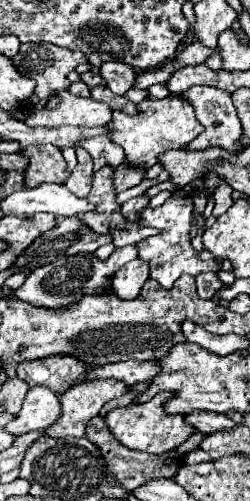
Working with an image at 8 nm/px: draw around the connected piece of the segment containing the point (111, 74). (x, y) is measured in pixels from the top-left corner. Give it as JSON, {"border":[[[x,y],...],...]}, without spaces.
{"border":[[[108,61],[100,67],[100,75],[106,79],[106,85],[116,93],[124,95],[136,83],[136,71],[120,61]]]}

